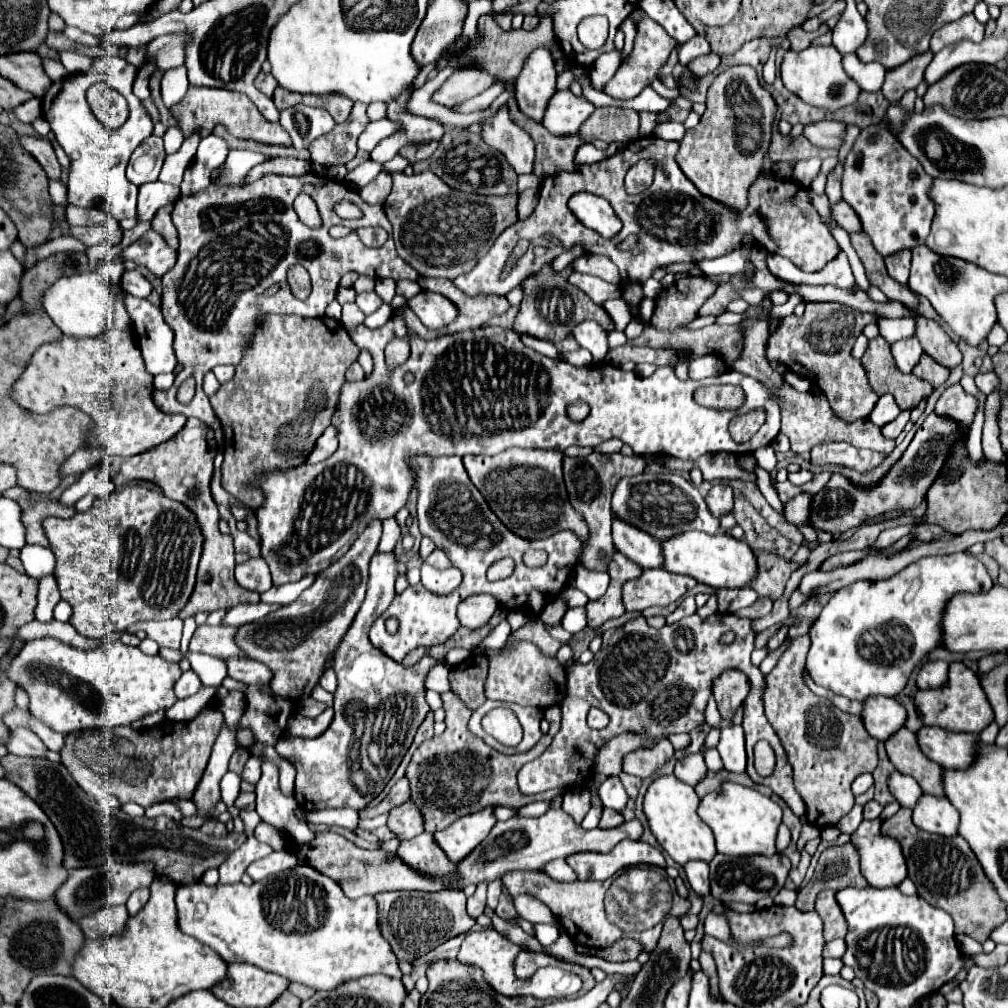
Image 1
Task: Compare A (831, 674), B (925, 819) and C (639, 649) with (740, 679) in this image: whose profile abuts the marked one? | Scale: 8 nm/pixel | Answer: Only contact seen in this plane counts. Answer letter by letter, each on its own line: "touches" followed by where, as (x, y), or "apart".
A: apart
B: apart
C: touches (737, 670)

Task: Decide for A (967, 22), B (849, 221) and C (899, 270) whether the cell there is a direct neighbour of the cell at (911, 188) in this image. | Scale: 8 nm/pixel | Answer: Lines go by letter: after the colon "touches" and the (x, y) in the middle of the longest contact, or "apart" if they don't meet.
A: apart
B: touches (855, 212)
C: touches (897, 251)

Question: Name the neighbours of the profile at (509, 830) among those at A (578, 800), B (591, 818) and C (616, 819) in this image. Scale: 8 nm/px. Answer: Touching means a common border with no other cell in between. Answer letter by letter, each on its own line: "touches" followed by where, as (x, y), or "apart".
A: touches (569, 816)
B: touches (587, 829)
C: touches (610, 828)

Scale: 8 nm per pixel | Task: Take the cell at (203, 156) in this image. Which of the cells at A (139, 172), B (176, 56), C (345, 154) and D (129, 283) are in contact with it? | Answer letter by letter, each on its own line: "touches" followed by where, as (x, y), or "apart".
A: apart
B: apart
C: apart
D: apart

